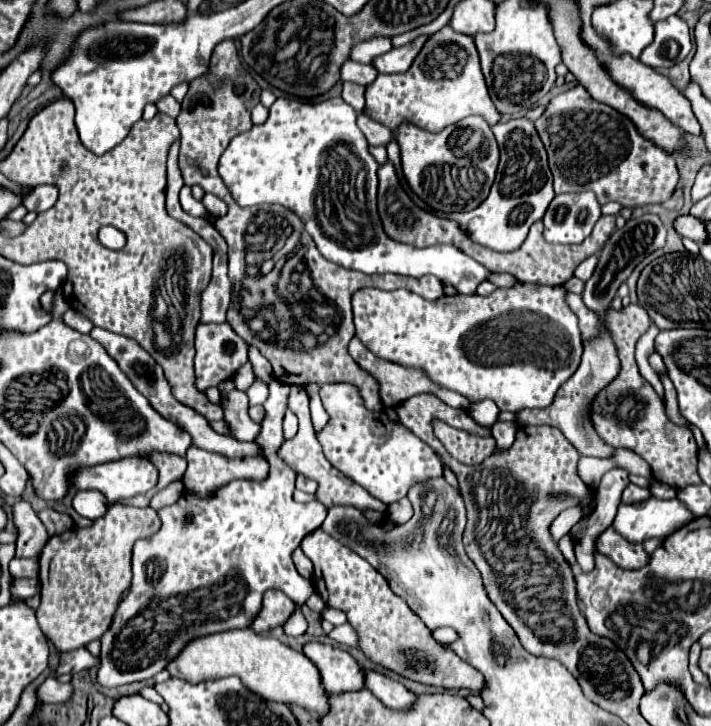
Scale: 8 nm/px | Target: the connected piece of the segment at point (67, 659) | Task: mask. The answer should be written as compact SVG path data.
M85 648L81 650L71 650L71 652L63 652L59 656L59 666L57 666L57 674L75 674L87 668L93 668L99 664L99 658L93 658Z

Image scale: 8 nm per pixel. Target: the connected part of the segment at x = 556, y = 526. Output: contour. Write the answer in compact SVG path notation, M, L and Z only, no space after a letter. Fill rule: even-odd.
M572 507L561 512L549 526L549 534L555 544L559 544L560 539L570 531L583 514L578 507Z

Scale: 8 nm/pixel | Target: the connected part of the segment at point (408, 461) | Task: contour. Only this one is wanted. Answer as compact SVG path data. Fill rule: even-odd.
M325 384L321 386L321 400L329 414L327 426L317 436L325 458L345 476L369 490L373 498L385 502L385 506L405 498L413 484L443 474L437 454L409 428L391 422L387 416L385 422L381 422L375 412L369 412L363 406L355 386Z

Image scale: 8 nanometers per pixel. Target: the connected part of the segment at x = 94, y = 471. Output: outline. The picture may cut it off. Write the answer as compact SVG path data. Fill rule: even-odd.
M125 458L121 462L103 462L101 466L89 466L89 470L77 470L73 486L79 490L99 490L109 504L119 498L133 498L145 494L157 484L157 468L141 458Z

